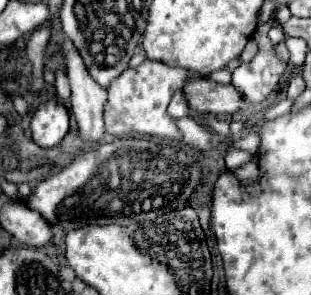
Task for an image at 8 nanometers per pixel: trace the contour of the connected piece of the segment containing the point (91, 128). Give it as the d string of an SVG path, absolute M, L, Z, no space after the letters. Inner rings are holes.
M76 47L64 51L64 61L72 89L72 113L76 115L80 135L84 141L98 141L104 135L102 107L106 103L106 91L92 79Z

